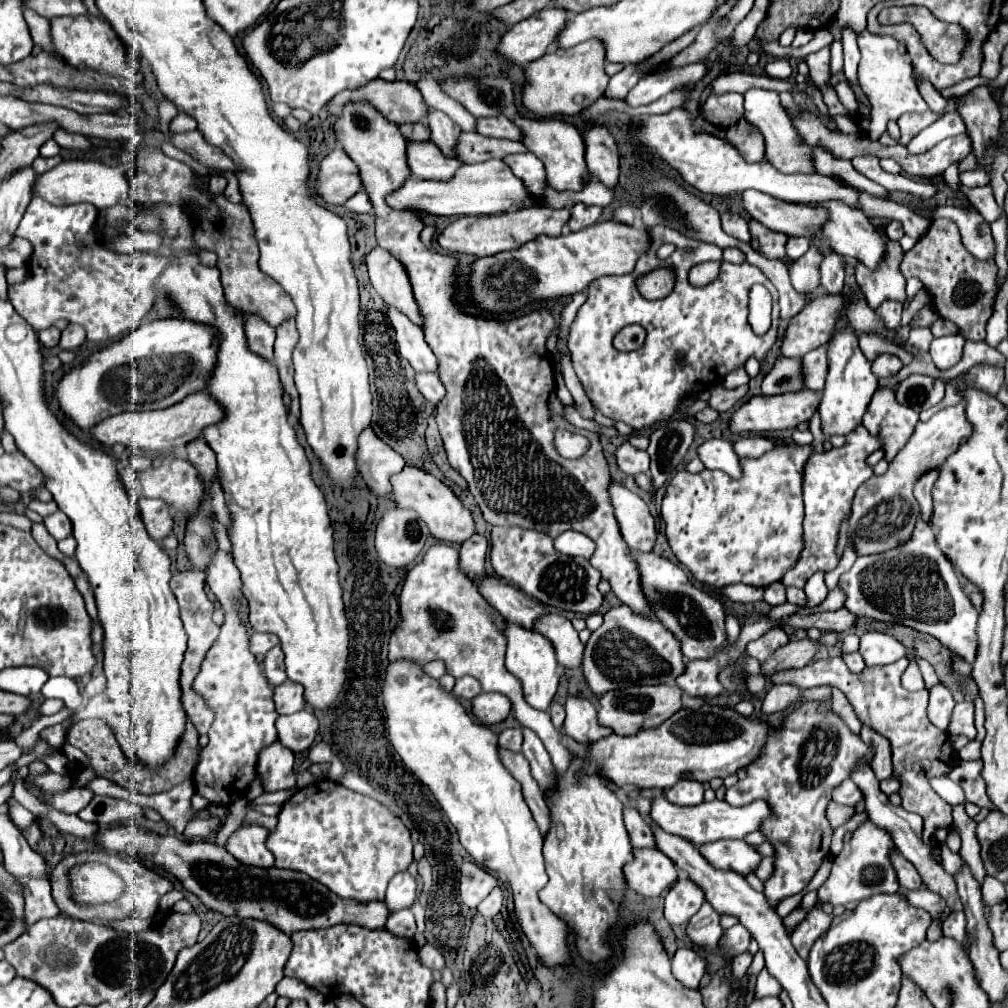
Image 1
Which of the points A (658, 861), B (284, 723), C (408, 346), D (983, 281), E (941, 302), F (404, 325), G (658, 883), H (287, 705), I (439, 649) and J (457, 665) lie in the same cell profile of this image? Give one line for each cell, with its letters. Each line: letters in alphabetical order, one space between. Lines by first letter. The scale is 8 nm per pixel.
A G
B
C F
D E
H
I J

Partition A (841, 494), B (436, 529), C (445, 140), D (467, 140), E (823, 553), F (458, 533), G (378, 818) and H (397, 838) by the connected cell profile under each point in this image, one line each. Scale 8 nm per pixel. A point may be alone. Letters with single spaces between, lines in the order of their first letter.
A E
B F
C
D
G H

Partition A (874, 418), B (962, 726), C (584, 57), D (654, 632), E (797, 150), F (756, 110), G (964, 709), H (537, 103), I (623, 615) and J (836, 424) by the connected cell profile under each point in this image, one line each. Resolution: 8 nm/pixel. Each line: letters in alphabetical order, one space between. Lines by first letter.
A
B G
C H
D I
E F
J

